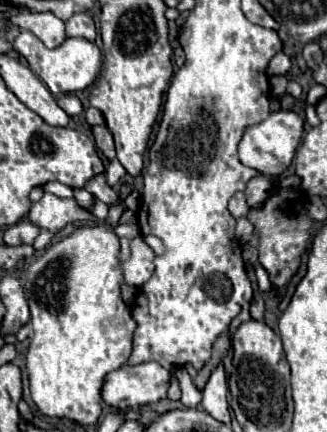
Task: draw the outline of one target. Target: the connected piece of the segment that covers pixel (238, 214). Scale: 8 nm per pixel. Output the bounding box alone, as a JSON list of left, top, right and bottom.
[229,193,249,219]

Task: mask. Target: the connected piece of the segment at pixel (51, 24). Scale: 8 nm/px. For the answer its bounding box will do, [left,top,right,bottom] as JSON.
[9,11,67,49]

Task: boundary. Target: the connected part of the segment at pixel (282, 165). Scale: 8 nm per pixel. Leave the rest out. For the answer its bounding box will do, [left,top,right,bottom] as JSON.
[239,111,305,177]

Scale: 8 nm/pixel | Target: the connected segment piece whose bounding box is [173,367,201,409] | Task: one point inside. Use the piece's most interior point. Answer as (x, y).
(190, 396)

